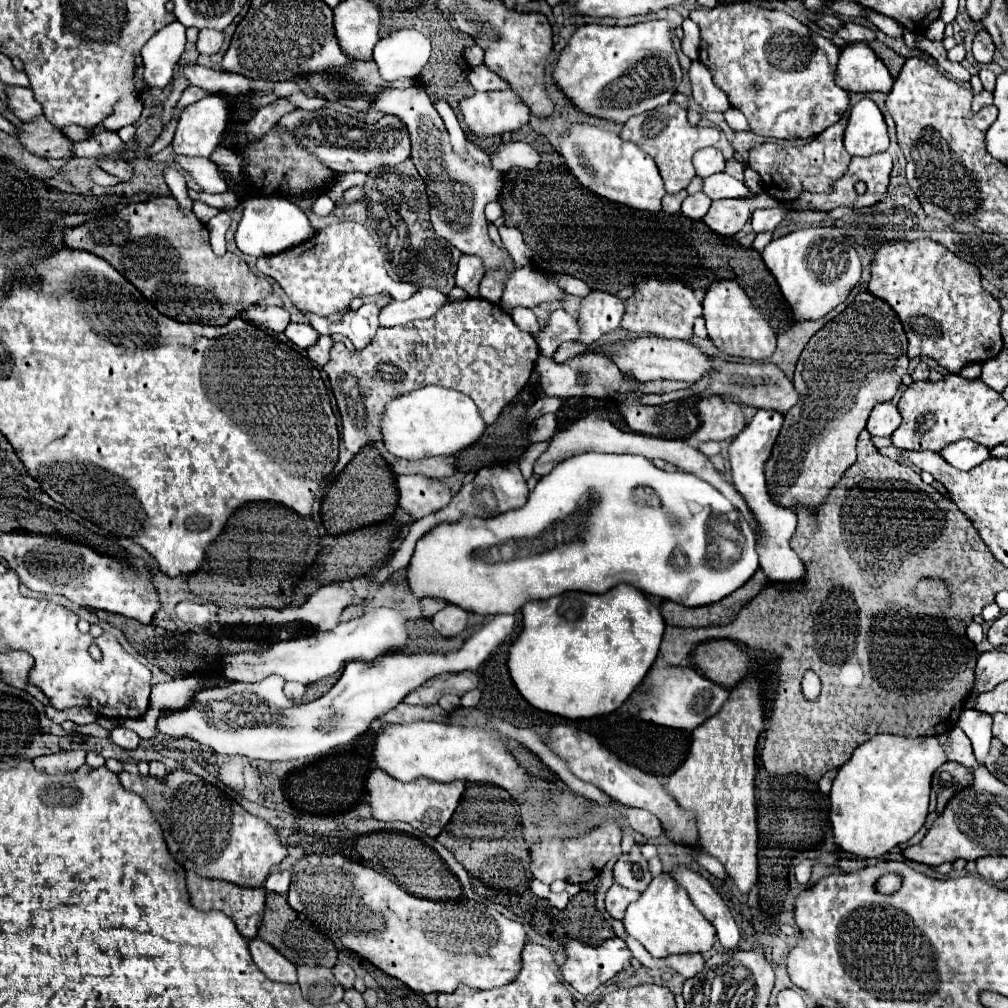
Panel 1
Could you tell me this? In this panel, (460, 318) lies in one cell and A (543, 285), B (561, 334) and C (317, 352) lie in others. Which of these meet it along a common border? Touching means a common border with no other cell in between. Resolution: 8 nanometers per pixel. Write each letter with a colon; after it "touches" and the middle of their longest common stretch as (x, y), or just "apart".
A: touches (503, 308)
B: touches (537, 344)
C: touches (329, 354)

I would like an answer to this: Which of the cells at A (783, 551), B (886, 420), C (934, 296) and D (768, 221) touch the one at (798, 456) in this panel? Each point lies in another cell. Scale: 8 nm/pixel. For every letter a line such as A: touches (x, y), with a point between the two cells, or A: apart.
A: touches (765, 476)
B: touches (873, 408)
C: touches (897, 317)
D: apart

